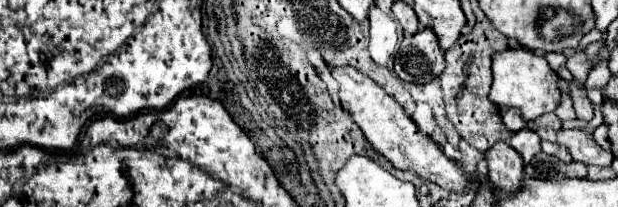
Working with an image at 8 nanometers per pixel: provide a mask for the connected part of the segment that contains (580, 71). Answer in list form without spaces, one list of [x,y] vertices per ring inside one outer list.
[[[584,51],[574,53],[574,55],[566,61],[566,67],[570,69],[570,73],[572,73],[572,77],[574,77],[576,81],[586,81],[586,75],[588,75],[588,71],[590,71],[590,63],[588,63]]]

